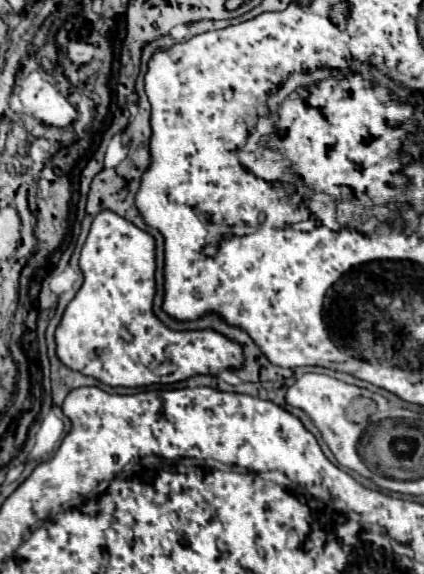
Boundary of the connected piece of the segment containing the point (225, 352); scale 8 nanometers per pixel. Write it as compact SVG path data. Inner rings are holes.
M103 211L95 217L89 237L81 249L79 267L85 275L83 287L77 291L73 301L67 305L61 325L57 327L57 355L73 371L95 377L111 387L137 387L137 385L153 385L153 383L177 383L195 375L219 375L223 371L241 369L243 347L237 341L213 331L173 331L163 325L153 313L153 297L155 297L155 239L149 233L139 231L133 223L123 217ZM163 361L173 361L173 371L159 373L155 371Z

